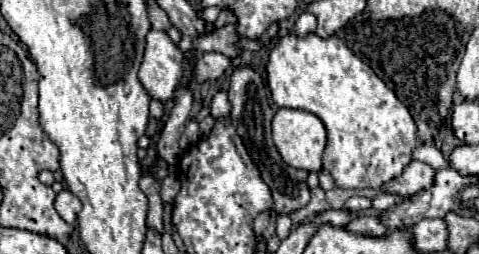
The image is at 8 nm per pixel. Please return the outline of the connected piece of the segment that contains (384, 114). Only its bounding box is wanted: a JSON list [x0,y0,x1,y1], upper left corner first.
[267,34,417,188]

